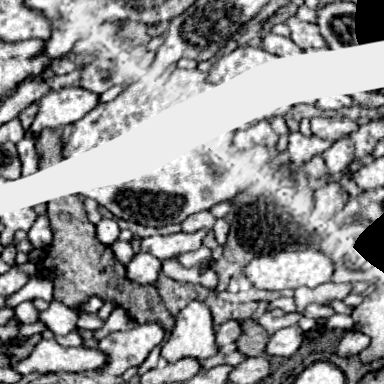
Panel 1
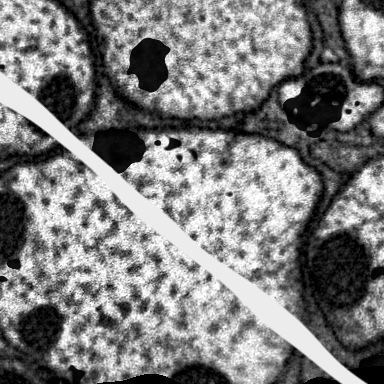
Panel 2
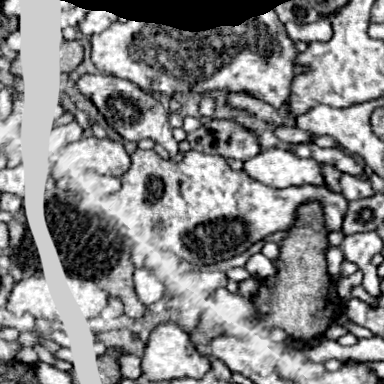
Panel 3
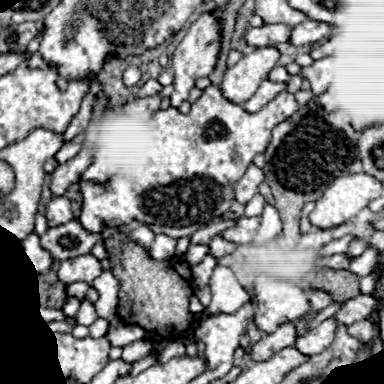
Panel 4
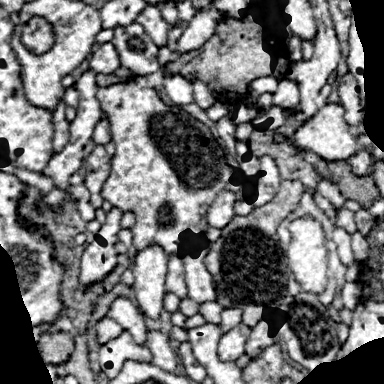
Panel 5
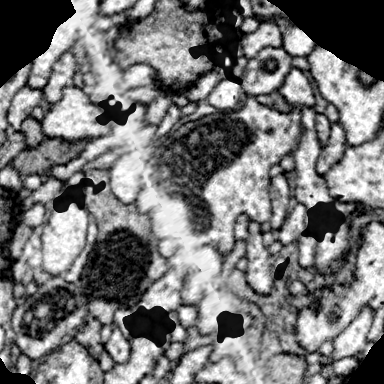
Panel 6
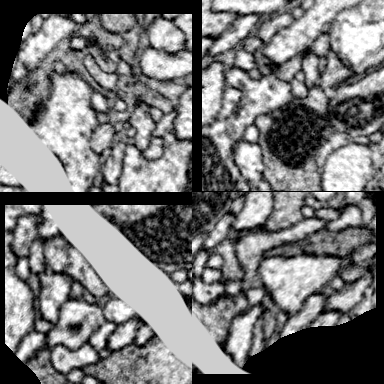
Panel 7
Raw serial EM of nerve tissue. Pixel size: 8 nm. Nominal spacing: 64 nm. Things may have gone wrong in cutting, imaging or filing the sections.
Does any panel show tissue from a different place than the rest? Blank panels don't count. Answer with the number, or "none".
2

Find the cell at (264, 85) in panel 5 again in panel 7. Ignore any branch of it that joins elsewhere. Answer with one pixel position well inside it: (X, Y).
(202, 293)

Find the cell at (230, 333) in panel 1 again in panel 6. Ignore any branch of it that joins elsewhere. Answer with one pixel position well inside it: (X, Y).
(33, 135)

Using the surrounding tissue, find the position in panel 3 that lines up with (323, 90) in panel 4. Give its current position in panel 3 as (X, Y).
(16, 194)

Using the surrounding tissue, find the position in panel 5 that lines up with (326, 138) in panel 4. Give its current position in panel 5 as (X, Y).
(251, 293)

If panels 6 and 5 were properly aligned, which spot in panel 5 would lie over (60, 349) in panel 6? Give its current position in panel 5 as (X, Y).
(287, 358)

